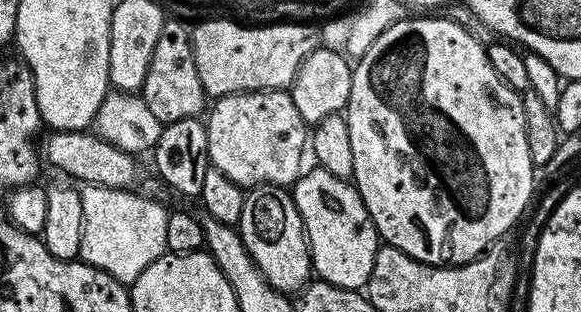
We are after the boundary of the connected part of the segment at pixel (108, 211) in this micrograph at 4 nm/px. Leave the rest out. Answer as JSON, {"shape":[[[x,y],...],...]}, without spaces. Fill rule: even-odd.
{"shape":[[[90,185],[81,189],[83,199],[83,243],[81,257],[96,269],[107,271],[122,283],[132,283],[151,262],[166,252],[167,219],[169,213],[152,196],[127,189],[104,189],[102,185]]]}

